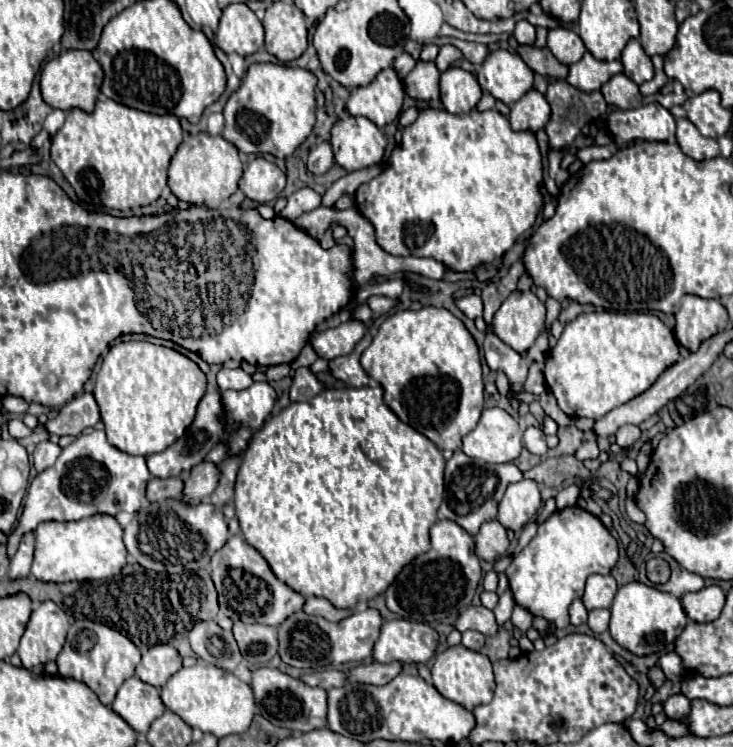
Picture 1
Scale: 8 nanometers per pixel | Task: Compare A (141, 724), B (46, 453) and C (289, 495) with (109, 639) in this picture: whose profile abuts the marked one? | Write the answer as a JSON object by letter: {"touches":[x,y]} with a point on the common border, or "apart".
{"A":{"touches":[119,687]},"B":"apart","C":"apart"}

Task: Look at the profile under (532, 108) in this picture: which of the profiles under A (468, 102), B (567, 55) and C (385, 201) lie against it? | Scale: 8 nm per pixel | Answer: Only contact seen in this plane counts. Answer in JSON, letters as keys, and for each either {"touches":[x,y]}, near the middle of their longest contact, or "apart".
{"A":"apart","B":"apart","C":{"touches":[518,130]}}

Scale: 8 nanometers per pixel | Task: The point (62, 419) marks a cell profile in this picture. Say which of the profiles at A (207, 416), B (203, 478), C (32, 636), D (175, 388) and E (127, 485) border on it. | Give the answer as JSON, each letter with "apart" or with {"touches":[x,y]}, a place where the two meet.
{"A":"apart","B":"apart","C":"apart","D":{"touches":[97,404]},"E":{"touches":[85,431]}}

